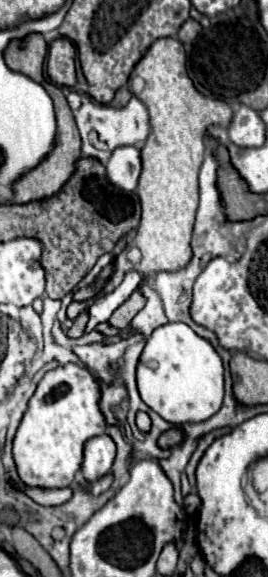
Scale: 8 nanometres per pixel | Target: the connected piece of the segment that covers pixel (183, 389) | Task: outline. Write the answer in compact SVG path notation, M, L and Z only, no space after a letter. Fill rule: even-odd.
M166 323L158 327L146 341L138 363L138 391L148 407L174 425L206 421L222 407L222 359L212 345L198 337L186 323Z

